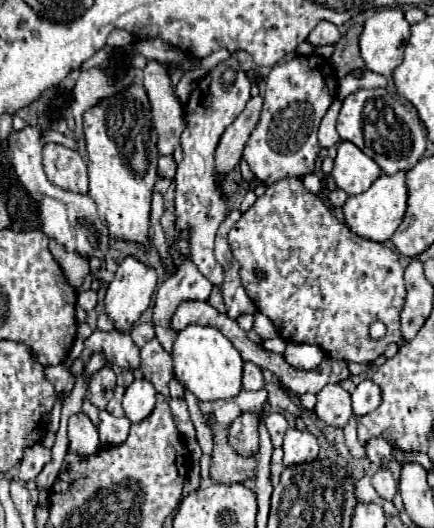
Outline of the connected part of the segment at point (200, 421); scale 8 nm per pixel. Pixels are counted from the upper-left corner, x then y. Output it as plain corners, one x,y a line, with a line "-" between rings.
186,390
186,404
188,404
188,410
190,410
190,418
196,426
196,432
198,432
198,444
202,446
202,460
200,460
200,466
202,466
202,480
206,482
210,476
208,476
208,470
210,470
210,452
214,448
214,436
212,436
212,430
210,426
206,424
206,418
204,414
200,412
198,408
198,400

